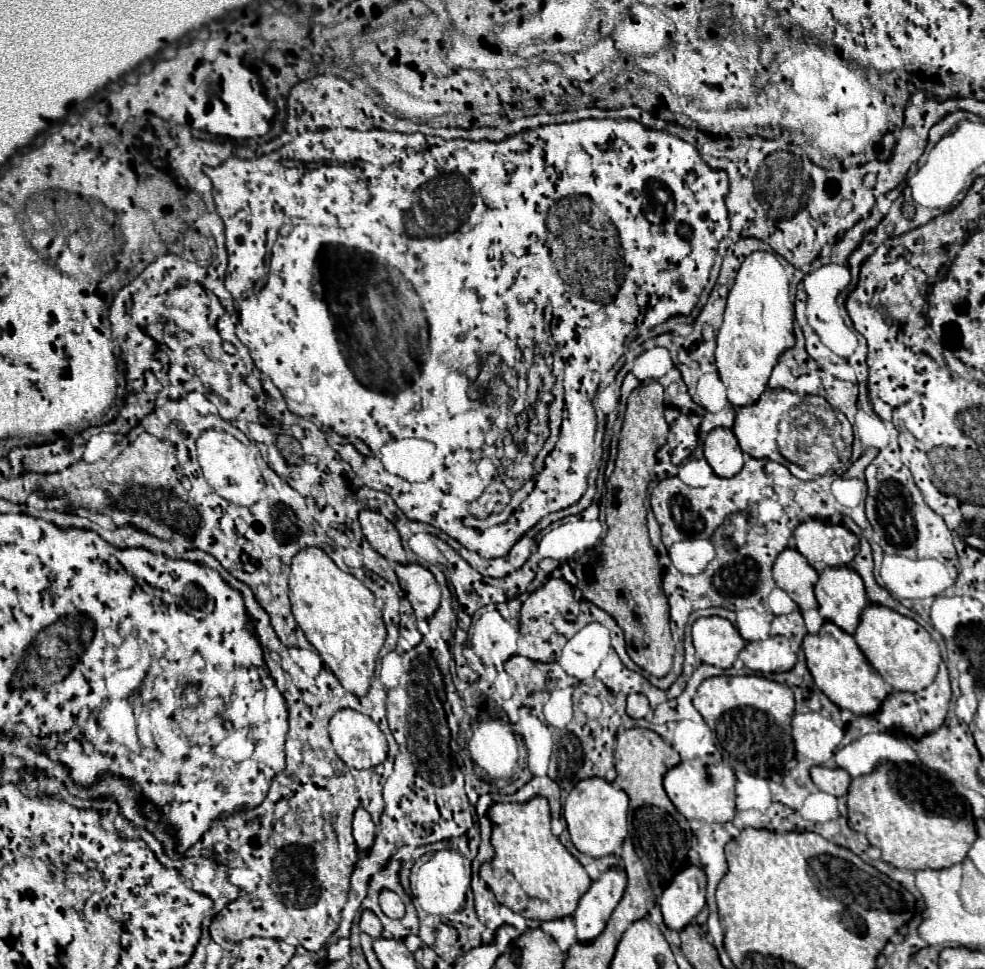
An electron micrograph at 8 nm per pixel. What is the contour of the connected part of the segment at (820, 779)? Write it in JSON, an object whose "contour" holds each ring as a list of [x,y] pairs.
{"contour":[[[814,767],[812,769],[812,781],[818,785],[822,793],[844,797],[850,787],[850,777],[844,769],[826,769],[826,767]]]}

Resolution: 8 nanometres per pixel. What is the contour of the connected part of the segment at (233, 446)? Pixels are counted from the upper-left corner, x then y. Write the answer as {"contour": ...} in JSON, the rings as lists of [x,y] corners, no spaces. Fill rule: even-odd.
{"contour":[[[206,431],[198,439],[198,459],[202,467],[202,475],[208,483],[208,487],[222,499],[226,499],[232,505],[240,507],[252,507],[256,501],[262,499],[264,491],[264,479],[260,475],[256,457],[240,445],[236,439],[222,431]]]}

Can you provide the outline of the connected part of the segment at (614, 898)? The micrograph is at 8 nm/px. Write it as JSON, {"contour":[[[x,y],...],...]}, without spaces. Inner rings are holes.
{"contour":[[[608,869],[582,895],[572,915],[576,925],[576,937],[580,943],[588,943],[604,931],[614,907],[618,905],[624,893],[624,885],[626,885],[624,873],[616,869]]]}

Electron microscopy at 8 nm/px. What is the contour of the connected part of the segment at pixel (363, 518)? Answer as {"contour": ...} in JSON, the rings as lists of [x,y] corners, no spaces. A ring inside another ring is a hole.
{"contour":[[[362,511],[360,517],[360,529],[364,533],[364,539],[370,543],[370,547],[384,559],[398,563],[398,565],[406,565],[408,563],[408,555],[406,549],[400,545],[400,537],[396,533],[396,529],[378,513],[374,511]]]}

